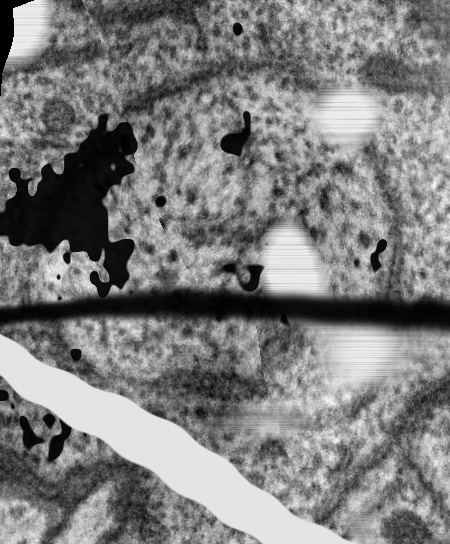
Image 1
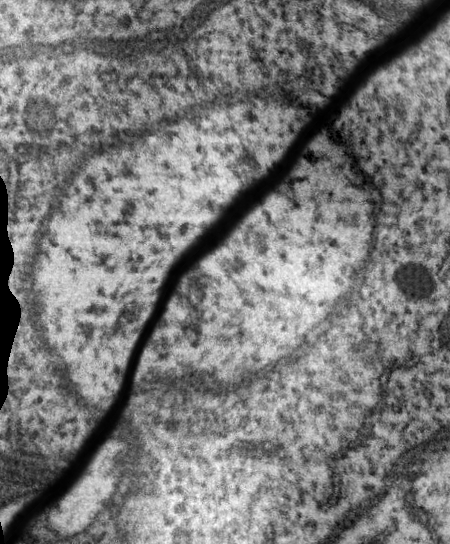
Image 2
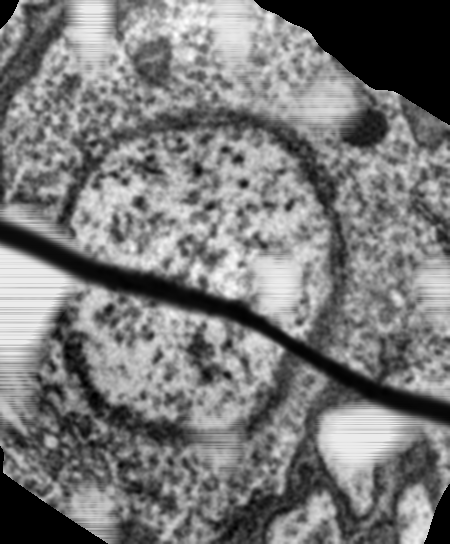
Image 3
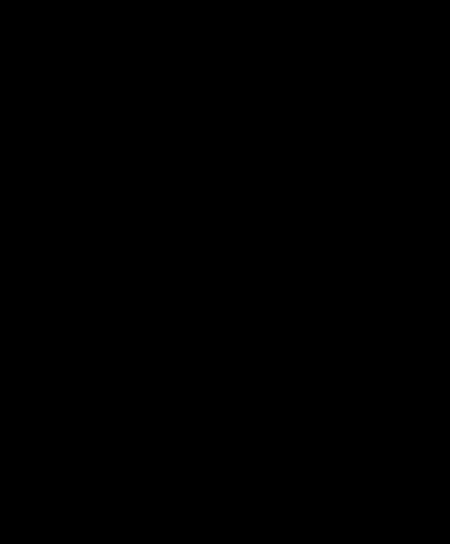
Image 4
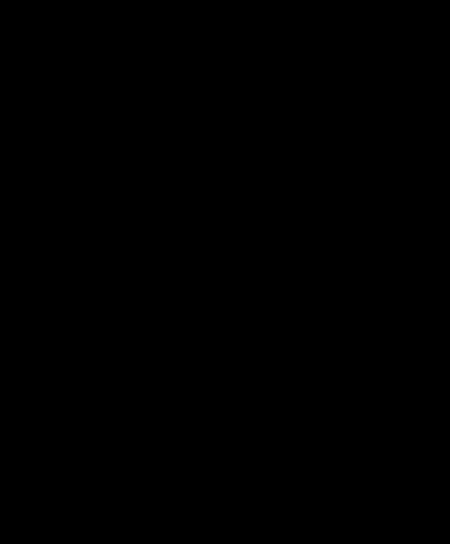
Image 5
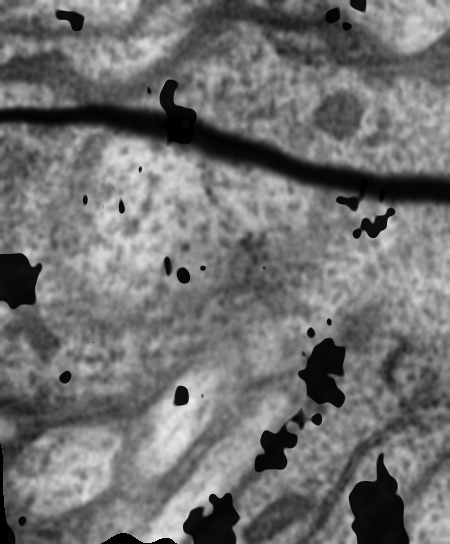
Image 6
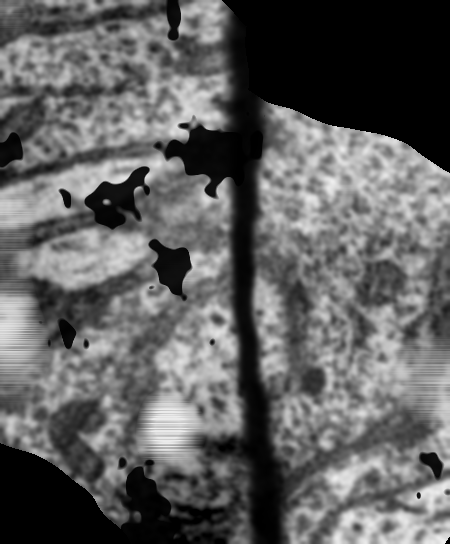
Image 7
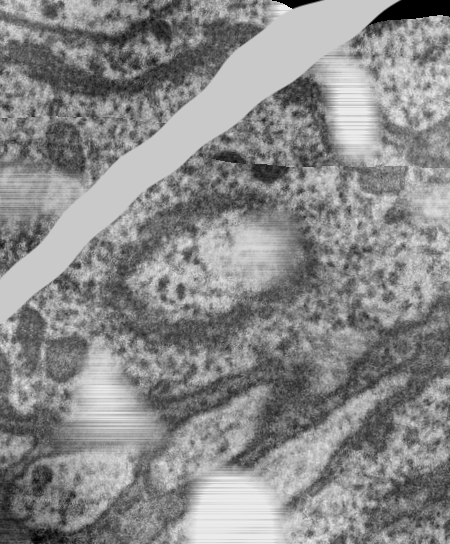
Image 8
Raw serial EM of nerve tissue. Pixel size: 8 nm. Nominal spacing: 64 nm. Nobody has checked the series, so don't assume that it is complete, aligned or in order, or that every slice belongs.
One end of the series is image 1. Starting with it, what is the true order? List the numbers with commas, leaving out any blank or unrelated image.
1, 2, 3, 6, 7, 8

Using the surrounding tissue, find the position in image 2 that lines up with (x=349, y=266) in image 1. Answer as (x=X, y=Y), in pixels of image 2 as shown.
(x=323, y=247)

